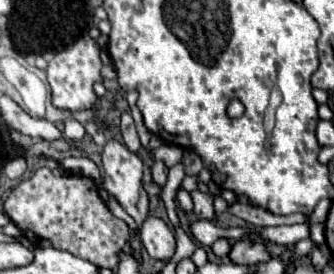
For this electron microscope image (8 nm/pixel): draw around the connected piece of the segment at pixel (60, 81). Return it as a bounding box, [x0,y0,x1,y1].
[47,36,101,110]

